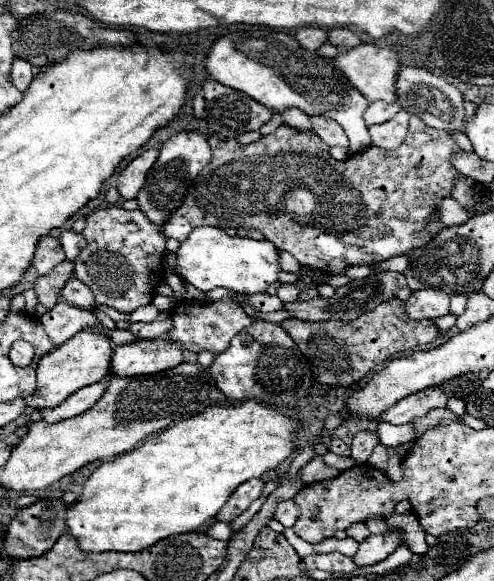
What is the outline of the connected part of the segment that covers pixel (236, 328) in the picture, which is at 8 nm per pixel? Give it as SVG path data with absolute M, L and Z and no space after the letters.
M223 297L221 301L209 305L199 305L199 303L175 305L171 309L171 319L173 319L173 327L167 331L167 337L173 339L183 351L191 351L191 353L211 351L215 355L225 351L229 347L229 341L251 323L251 317L245 313L245 309L239 303L235 303L231 297Z

